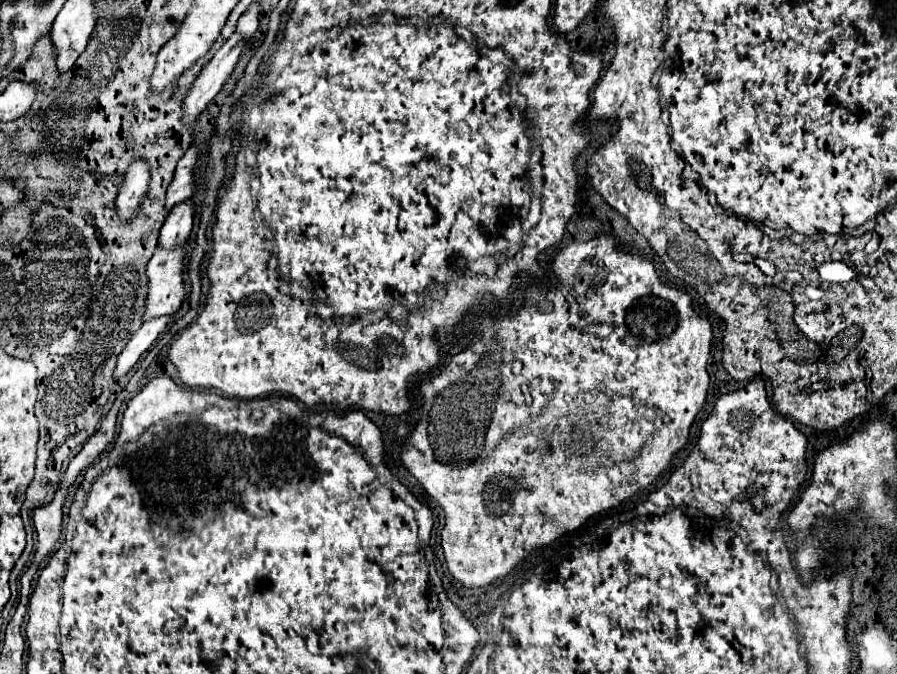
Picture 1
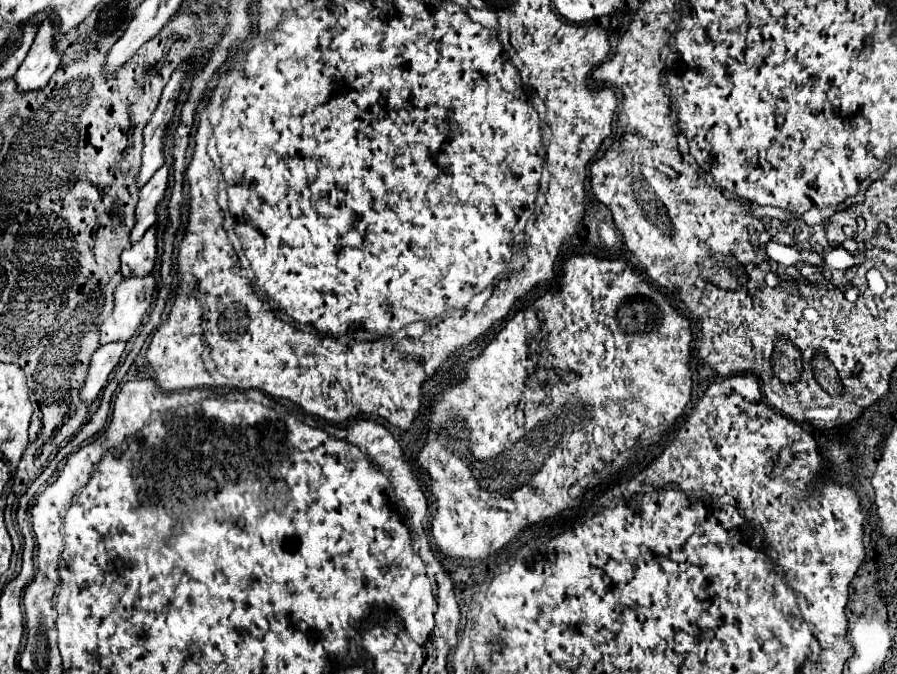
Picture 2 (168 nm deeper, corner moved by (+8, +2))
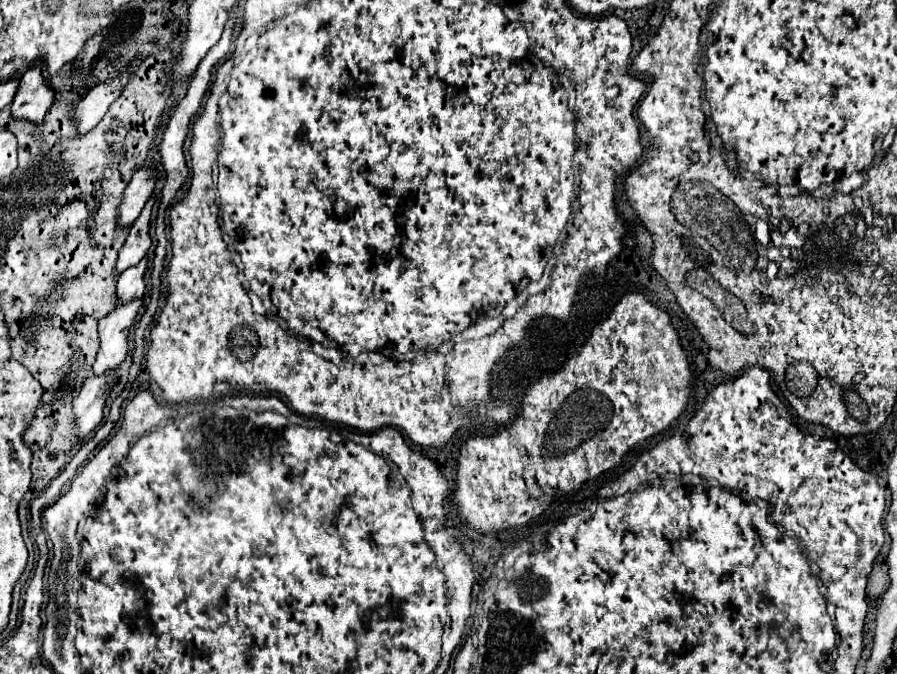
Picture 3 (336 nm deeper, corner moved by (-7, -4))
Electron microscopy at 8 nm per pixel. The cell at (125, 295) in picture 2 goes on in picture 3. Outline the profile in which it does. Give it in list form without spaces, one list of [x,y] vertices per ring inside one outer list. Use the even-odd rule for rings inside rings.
[[[130,301],[124,305],[118,305],[116,309],[112,309],[106,317],[100,319],[98,323],[98,335],[100,335],[100,349],[94,361],[94,375],[104,375],[106,371],[116,369],[126,353],[130,351],[128,347],[128,333],[130,327],[138,315],[142,307],[142,301]]]

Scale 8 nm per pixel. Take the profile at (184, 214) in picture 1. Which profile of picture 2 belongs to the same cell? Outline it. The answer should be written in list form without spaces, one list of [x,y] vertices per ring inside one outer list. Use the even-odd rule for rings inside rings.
[[[153,225],[139,243],[121,253],[121,273],[123,277],[143,277],[151,273],[157,259],[157,225]]]

